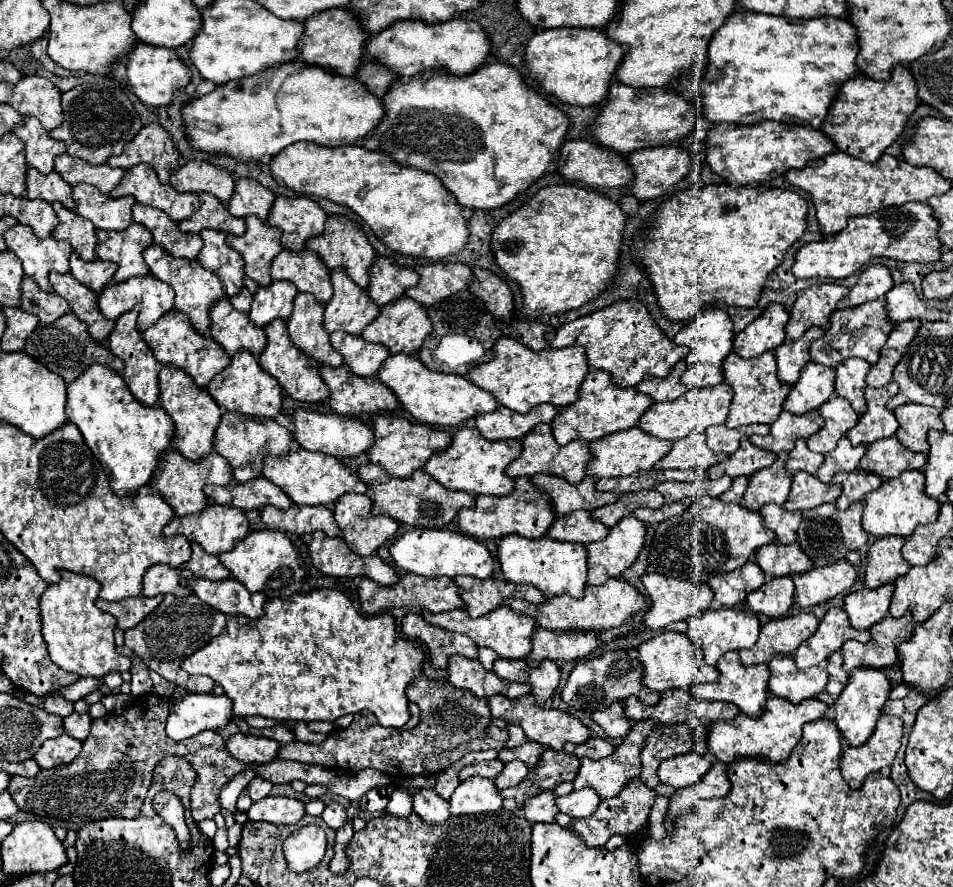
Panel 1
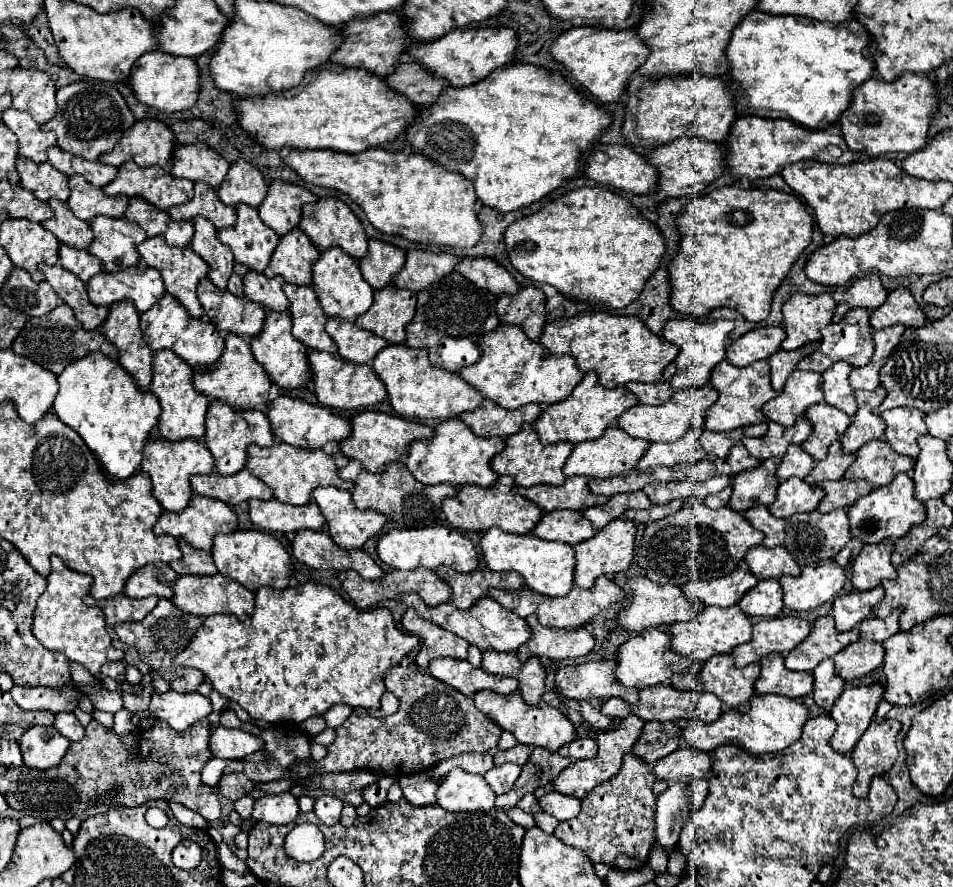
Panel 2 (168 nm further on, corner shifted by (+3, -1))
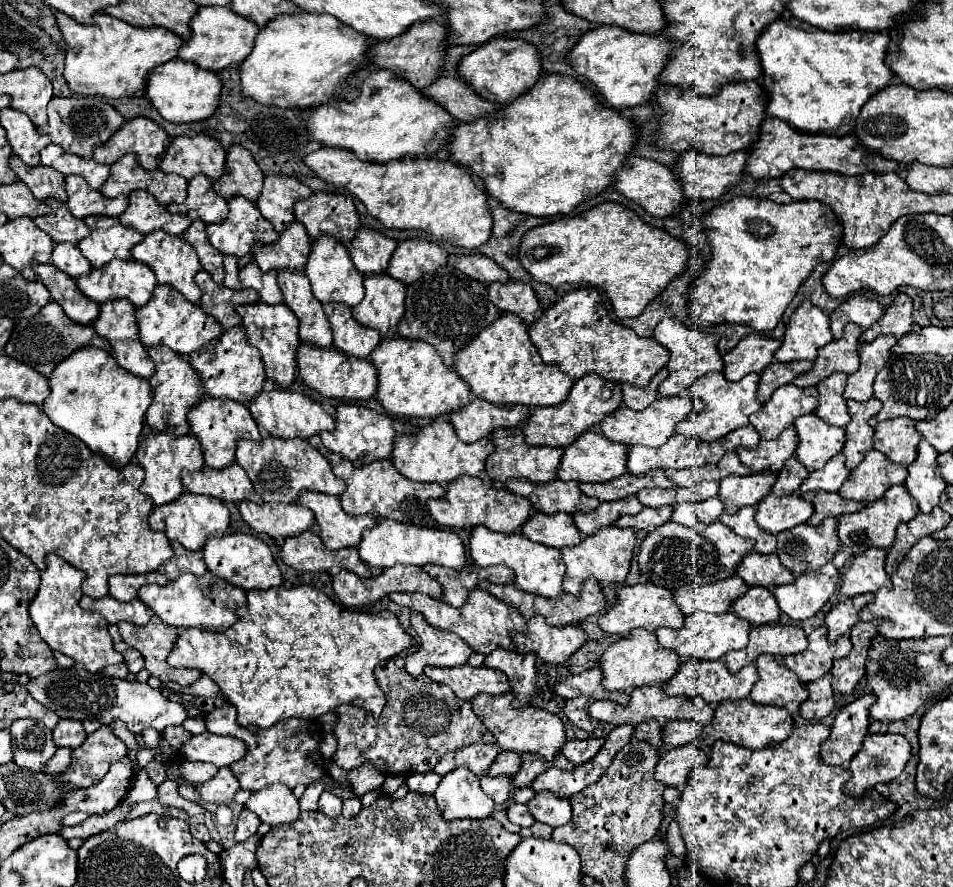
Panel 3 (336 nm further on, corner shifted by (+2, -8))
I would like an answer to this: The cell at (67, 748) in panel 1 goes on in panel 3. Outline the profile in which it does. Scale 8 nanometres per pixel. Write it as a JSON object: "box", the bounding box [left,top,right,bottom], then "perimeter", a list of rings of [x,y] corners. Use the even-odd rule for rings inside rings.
{"box":[10,720,58,772],"perimeter":[[[18,720],[12,724],[10,728],[12,732],[12,744],[14,744],[14,762],[20,766],[20,768],[28,768],[28,770],[36,770],[36,772],[42,772],[46,762],[56,754],[58,746],[54,744],[52,740],[52,732],[44,726],[44,724],[38,724],[34,720]]]}

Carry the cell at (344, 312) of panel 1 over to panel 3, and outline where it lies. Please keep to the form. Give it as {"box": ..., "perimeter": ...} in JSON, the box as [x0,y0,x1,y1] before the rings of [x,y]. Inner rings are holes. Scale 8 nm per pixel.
{"box":[304,236,364,308],"perimeter":[[[320,236],[318,240],[314,240],[310,256],[308,256],[308,264],[306,264],[306,272],[304,272],[312,284],[312,292],[314,296],[322,302],[342,302],[350,308],[354,308],[356,304],[360,304],[364,300],[364,276],[360,276],[350,260],[348,248],[344,244],[340,244],[338,240],[334,240],[332,236]]]}

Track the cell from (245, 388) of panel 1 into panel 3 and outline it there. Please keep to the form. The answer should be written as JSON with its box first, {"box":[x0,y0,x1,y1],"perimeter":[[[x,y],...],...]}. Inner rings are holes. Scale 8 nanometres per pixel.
{"box":[190,326,266,404],"perimeter":[[[240,326],[226,330],[224,336],[220,336],[220,340],[216,344],[210,344],[210,346],[202,348],[200,352],[194,352],[190,356],[190,364],[198,372],[204,392],[214,398],[224,396],[224,398],[232,398],[240,404],[250,404],[264,388],[266,374],[262,368],[262,360],[258,356],[258,350],[248,346],[244,330]]]}

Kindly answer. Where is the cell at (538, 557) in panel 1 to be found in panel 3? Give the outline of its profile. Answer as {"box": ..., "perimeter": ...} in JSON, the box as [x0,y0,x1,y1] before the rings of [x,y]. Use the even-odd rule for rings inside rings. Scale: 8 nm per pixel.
{"box":[470,526,566,598],"perimeter":[[[478,526],[472,530],[472,536],[470,536],[470,556],[480,568],[498,566],[498,564],[508,566],[516,576],[514,584],[520,586],[524,592],[544,596],[544,598],[558,598],[564,594],[562,580],[566,574],[566,566],[562,562],[560,550],[544,546],[544,544],[536,544],[536,542],[528,540],[522,532],[498,534],[488,528]]]}

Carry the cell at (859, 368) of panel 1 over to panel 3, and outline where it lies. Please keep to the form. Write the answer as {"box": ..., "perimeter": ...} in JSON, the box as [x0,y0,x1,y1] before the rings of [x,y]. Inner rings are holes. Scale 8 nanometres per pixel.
{"box":[816,372,850,426],"perimeter":[[[834,372],[822,384],[818,384],[818,408],[816,414],[832,424],[832,426],[846,426],[850,422],[846,398],[844,398],[844,386],[846,386],[846,374],[844,372]]]}

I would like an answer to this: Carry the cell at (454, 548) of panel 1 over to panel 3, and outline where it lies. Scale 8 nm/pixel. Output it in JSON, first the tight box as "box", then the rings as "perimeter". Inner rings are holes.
{"box":[358,518,466,572],"perimeter":[[[382,518],[374,530],[370,528],[364,532],[364,538],[358,546],[358,554],[368,566],[376,566],[376,568],[390,568],[394,564],[412,564],[422,568],[426,564],[438,564],[460,572],[466,566],[466,550],[454,530],[410,526],[386,518]]]}

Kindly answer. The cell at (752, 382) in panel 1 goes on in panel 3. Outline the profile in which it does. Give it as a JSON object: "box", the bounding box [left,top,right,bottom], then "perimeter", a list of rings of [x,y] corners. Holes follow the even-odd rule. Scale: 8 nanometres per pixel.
{"box":[678,372,762,442],"perimeter":[[[708,372],[706,376],[702,376],[698,382],[694,382],[690,386],[692,398],[704,402],[704,410],[700,414],[690,414],[686,420],[682,420],[682,424],[678,424],[678,434],[684,434],[688,438],[698,436],[700,440],[712,442],[712,440],[726,436],[728,432],[732,432],[736,428],[748,426],[750,414],[754,414],[754,412],[758,412],[758,408],[762,408],[762,404],[756,398],[758,382],[760,382],[758,374],[748,374],[740,382],[730,382],[724,378],[722,372]]]}

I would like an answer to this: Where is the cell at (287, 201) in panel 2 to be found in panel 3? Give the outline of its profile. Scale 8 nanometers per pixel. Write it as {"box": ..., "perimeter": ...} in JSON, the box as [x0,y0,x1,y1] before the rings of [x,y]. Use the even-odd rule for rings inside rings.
{"box":[256,176,312,234],"perimeter":[[[266,176],[262,194],[256,200],[260,214],[280,234],[294,222],[294,204],[312,196],[312,190],[288,176]]]}

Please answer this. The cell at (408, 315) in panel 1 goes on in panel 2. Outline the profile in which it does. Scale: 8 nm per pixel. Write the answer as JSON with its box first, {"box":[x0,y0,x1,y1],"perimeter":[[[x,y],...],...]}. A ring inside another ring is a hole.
{"box":[357,285,415,345],"perimeter":[[[387,285],[373,295],[373,305],[357,319],[357,327],[367,329],[393,345],[405,341],[405,327],[415,313],[415,293]]]}

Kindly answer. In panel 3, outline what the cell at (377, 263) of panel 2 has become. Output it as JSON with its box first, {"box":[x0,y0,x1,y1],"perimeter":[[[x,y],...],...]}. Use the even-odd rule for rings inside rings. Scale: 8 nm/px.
{"box":[350,228,398,274],"perimeter":[[[360,228],[356,238],[350,242],[350,258],[360,274],[384,274],[398,242],[382,236],[376,230]]]}

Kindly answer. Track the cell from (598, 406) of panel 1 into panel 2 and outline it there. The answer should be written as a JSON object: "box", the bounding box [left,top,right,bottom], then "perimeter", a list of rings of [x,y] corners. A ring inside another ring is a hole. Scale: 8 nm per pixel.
{"box":[535,371,637,445],"perimeter":[[[593,371],[585,373],[581,383],[573,389],[573,393],[559,403],[547,405],[541,415],[535,421],[539,441],[545,445],[559,443],[559,441],[569,441],[569,443],[581,443],[589,439],[597,439],[603,435],[603,431],[613,425],[623,411],[629,407],[637,405],[637,399],[633,393],[629,393],[627,387],[615,387],[615,389],[605,389],[601,387],[597,375]]]}

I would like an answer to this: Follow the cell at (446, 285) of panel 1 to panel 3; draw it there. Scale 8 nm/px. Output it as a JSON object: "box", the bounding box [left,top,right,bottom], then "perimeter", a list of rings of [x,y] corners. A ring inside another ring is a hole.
{"box":[386,238,448,284],"perimeter":[[[414,238],[398,244],[386,272],[394,280],[402,280],[404,284],[414,284],[424,274],[444,266],[446,260],[448,252],[444,248],[424,238]]]}

